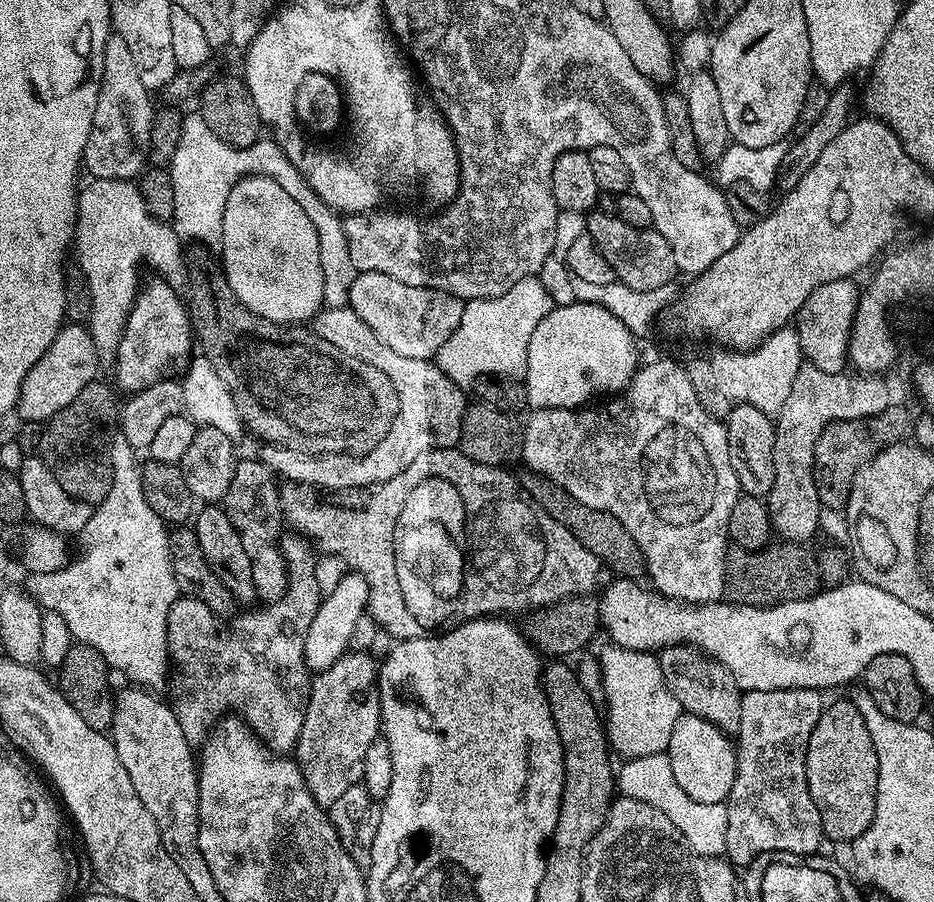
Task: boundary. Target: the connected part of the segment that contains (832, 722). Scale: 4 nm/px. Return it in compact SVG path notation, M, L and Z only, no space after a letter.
M848 698L831 701L818 718L806 756L807 788L821 810L827 841L848 844L869 829L877 808L877 772L877 751L858 706Z

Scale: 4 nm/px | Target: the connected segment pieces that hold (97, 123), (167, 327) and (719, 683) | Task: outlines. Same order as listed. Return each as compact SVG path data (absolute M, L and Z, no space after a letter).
M109 35L104 51L104 69L102 70L102 86L98 94L98 106L94 110L94 122L90 130L90 138L86 138L84 151L83 167L89 177L98 180L135 181L145 171L149 163L148 147L154 115L152 100L153 97L146 90L146 86L142 86L142 78L138 75L134 57L130 55L130 46L126 46L126 41L120 36Z
M152 278L136 293L124 336L114 357L116 380L129 393L140 392L165 379L171 368L187 365L193 355L194 329L181 293L163 278Z
M675 644L659 653L662 666L662 678L666 678L666 686L670 686L670 694L678 698L681 709L689 716L697 716L724 732L735 734L740 731L742 718L742 689L734 682L734 674L726 670L712 656L707 656L695 646Z

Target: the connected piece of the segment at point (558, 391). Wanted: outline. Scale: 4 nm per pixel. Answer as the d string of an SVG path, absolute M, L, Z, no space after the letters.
M573 303L553 307L538 322L534 334L530 334L530 346L526 354L526 370L522 377L524 393L528 396L527 407L538 408L583 408L595 396L623 393L638 367L636 360L637 337L632 334L610 311L602 306Z

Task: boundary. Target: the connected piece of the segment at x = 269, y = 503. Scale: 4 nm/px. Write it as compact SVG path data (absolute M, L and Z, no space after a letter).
M237 459L234 478L222 501L224 512L230 518L230 522L234 522L234 530L238 530L238 538L242 538L242 546L246 546L249 554L269 547L270 542L281 535L286 524L280 502L280 488L272 480L276 481L274 473L262 459Z

